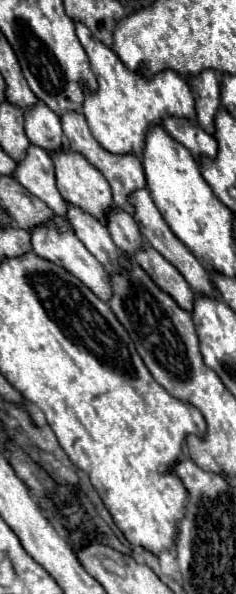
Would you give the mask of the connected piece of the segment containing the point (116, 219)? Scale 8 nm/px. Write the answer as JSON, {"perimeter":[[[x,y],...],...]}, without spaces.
{"perimeter":[[[111,206],[105,214],[107,218],[107,224],[105,228],[109,230],[113,242],[117,244],[117,248],[121,248],[123,252],[127,254],[135,254],[139,250],[139,246],[143,244],[143,236],[133,220],[131,214],[127,214],[123,208],[117,208],[117,206]]]}

